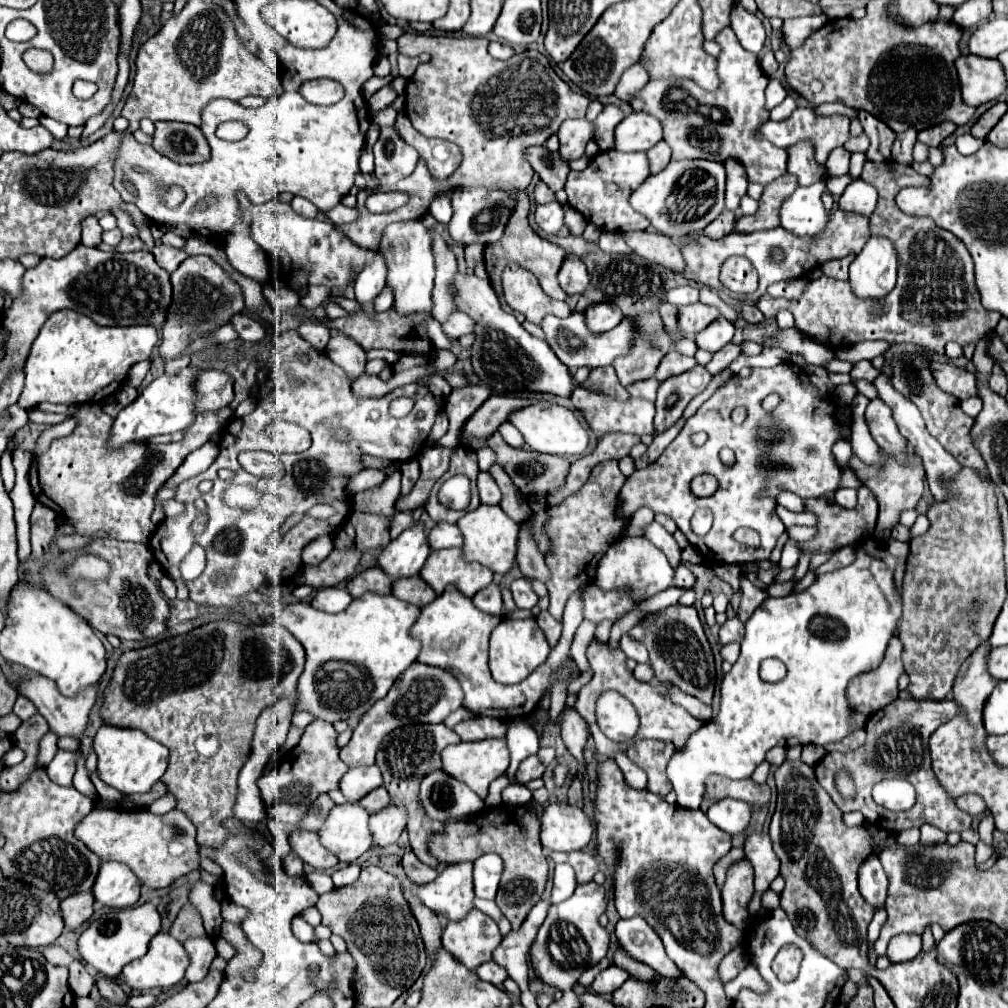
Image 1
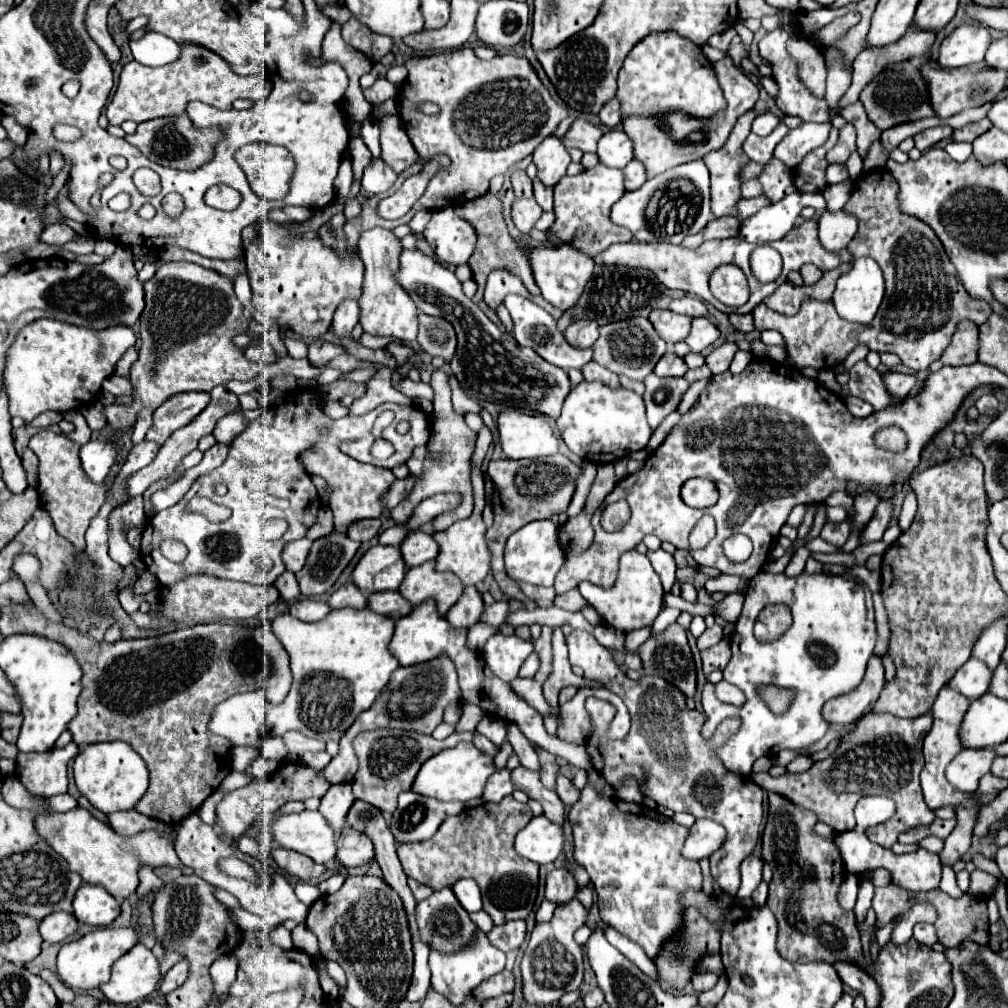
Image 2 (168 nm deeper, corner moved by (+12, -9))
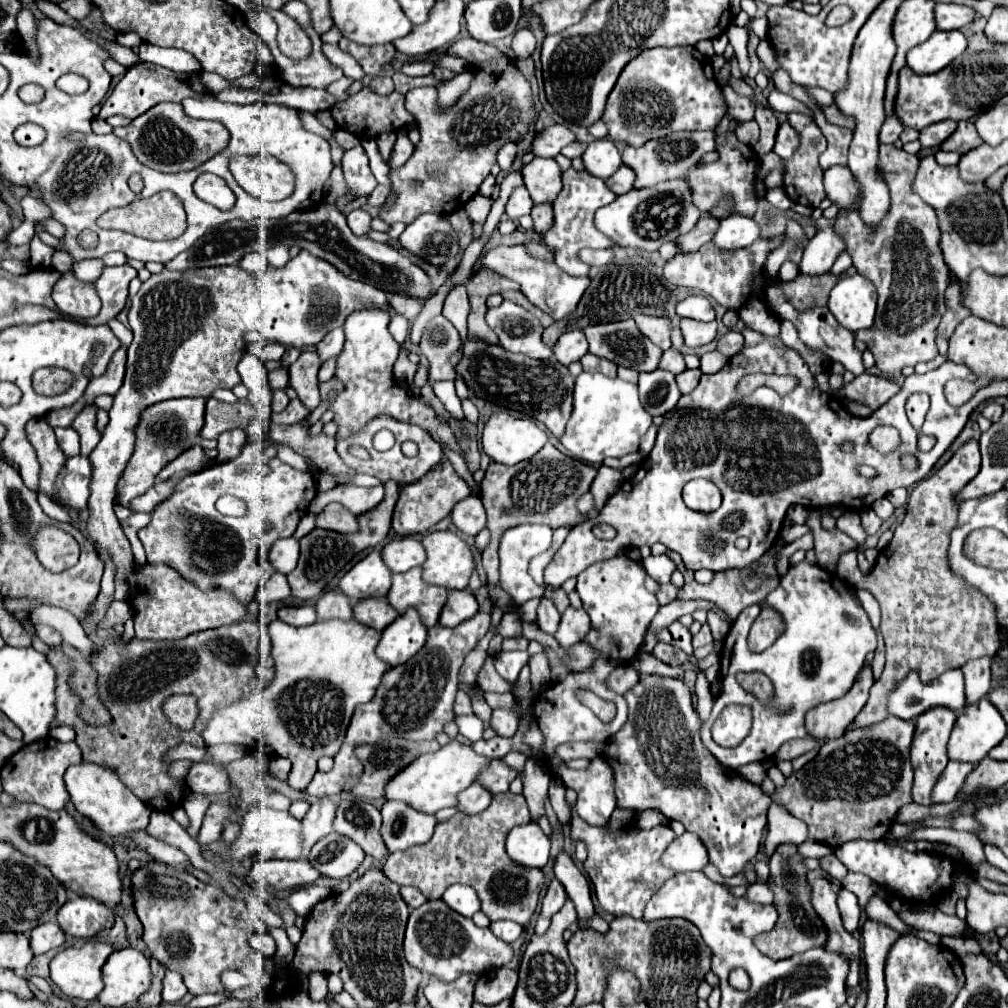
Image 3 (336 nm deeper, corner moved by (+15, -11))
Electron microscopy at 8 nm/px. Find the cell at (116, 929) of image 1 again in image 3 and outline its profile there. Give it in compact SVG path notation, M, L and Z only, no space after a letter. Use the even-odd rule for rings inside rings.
M88 941L88 943L80 945L80 947L66 947L52 959L52 963L50 963L50 977L52 977L52 981L60 987L60 991L66 997L92 1001L104 989L102 965L110 957L110 953L114 953L114 945L104 943L104 941Z

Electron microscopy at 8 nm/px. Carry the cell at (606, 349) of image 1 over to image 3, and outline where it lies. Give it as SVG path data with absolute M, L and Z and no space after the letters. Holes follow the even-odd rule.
M502 301L500 307L488 309L486 321L500 337L504 349L536 359L550 359L554 355L552 347L542 341L544 325L518 303Z

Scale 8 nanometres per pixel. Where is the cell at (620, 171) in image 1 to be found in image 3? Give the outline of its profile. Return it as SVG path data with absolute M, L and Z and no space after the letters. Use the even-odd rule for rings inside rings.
M568 169L562 173L562 183L564 183L564 187L558 193L556 201L552 203L554 205L554 223L546 233L542 233L542 243L552 249L554 263L562 271L566 271L568 275L582 277L582 275L588 275L588 265L584 261L580 261L580 257L578 257L578 253L582 249L586 249L586 247L588 249L608 249L608 247L616 245L610 237L600 233L594 225L596 209L612 203L616 199L616 195L612 189L608 189L604 179L594 177L588 171Z

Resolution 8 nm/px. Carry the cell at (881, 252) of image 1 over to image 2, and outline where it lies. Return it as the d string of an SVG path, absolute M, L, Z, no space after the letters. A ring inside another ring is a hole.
M855 259L851 271L843 273L833 293L837 313L851 323L871 323L885 293L879 265L873 259Z

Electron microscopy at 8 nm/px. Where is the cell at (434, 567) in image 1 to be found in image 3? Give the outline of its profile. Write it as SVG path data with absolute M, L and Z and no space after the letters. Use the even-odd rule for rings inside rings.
M414 567L406 573L394 573L388 593L388 601L398 613L404 613L408 607L416 607L426 627L434 627L438 623L446 597L448 589L428 585L422 579L422 567Z

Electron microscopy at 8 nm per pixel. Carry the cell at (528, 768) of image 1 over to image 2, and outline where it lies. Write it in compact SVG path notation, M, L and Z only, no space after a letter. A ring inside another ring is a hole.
M507 769L495 771L491 775L491 779L487 779L485 787L483 787L483 801L485 803L497 803L501 801L505 795L513 793L513 783L511 783L511 773Z

